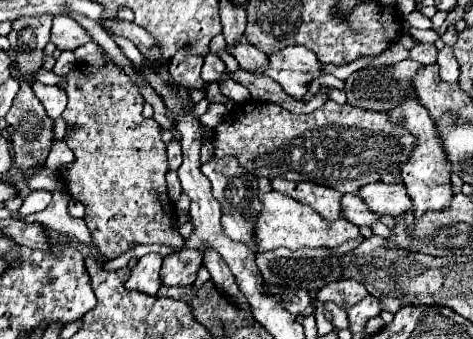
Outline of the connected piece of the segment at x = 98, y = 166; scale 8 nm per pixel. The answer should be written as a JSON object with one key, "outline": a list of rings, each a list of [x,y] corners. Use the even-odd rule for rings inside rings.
{"outline":[[[104,56],[104,60],[106,64],[102,68],[76,64],[58,84],[68,96],[68,106],[62,112],[62,118],[66,120],[66,128],[72,130],[64,136],[64,142],[74,152],[74,162],[60,166],[60,178],[68,184],[66,190],[86,206],[84,222],[92,234],[92,242],[108,260],[118,258],[136,244],[164,244],[172,250],[180,250],[184,238],[172,230],[174,204],[166,194],[164,176],[168,172],[168,160],[166,146],[160,140],[160,126],[156,120],[146,120],[142,116],[144,98],[130,76],[118,68],[110,56]]]}

